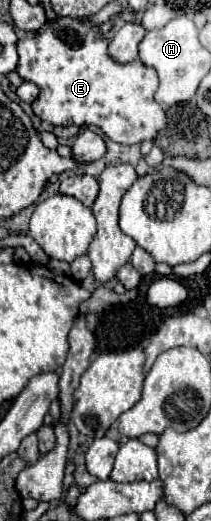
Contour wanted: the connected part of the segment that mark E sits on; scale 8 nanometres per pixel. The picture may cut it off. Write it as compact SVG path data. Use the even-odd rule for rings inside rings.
M57 17L47 21L35 35L17 41L17 73L21 79L31 81L39 87L39 97L31 103L33 113L51 125L77 125L77 127L99 127L103 135L121 145L137 145L147 139L155 139L167 125L165 109L155 101L157 73L141 61L119 63L109 57L109 39L103 37L97 23L81 17Z

